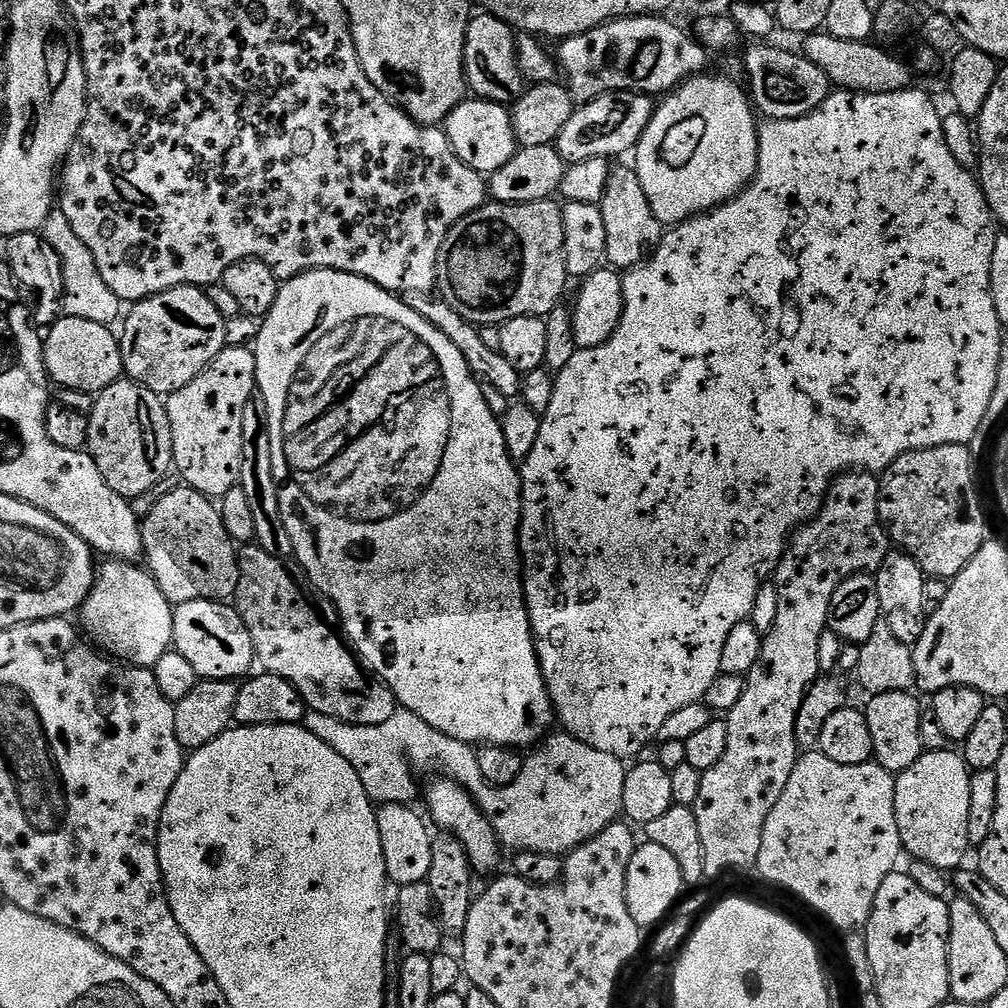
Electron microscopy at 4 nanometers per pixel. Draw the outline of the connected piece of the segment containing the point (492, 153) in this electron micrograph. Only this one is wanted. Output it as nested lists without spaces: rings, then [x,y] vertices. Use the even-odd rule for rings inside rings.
[[[479,98],[464,99],[448,115],[442,127],[445,134],[448,135],[448,141],[454,150],[454,154],[458,154],[458,158],[462,158],[462,162],[466,166],[470,166],[474,171],[481,174],[491,174],[502,170],[502,166],[506,166],[506,162],[510,162],[510,158],[514,158],[514,154],[518,151],[516,134],[512,125],[512,113],[505,105],[496,104],[493,100],[482,100]]]

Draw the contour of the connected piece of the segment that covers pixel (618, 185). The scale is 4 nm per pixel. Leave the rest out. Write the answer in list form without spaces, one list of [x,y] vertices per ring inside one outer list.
[[[613,167],[610,178],[606,182],[606,194],[600,199],[602,222],[606,222],[606,260],[611,267],[617,270],[634,268],[643,264],[660,246],[662,239],[662,226],[658,218],[654,218],[654,210],[650,210],[650,198],[646,198],[646,190],[642,190],[642,182],[638,182],[635,167]]]

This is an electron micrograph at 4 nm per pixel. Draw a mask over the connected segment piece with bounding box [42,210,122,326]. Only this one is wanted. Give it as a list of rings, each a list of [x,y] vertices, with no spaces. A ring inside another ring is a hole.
[[[58,210],[52,211],[46,218],[42,229],[43,241],[48,243],[58,254],[64,275],[64,313],[65,316],[86,318],[90,322],[115,325],[122,316],[122,301],[106,286],[102,274],[98,274],[98,262],[94,262],[94,254],[90,254],[90,246],[74,234],[74,226],[66,222],[66,214]],[[121,308],[121,312],[120,312]]]

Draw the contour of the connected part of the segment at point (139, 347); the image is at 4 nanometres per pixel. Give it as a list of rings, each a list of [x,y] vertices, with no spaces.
[[[183,284],[145,300],[137,300],[129,308],[132,309],[129,312],[127,309],[122,320],[124,329],[119,329],[118,332],[124,363],[123,375],[135,384],[146,386],[161,398],[167,398],[172,393],[182,390],[182,386],[190,386],[190,382],[194,382],[194,378],[198,378],[198,374],[202,374],[202,370],[206,370],[210,362],[214,362],[217,354],[228,344],[227,320],[222,314],[218,314],[218,306],[210,302],[207,291],[195,284]]]

